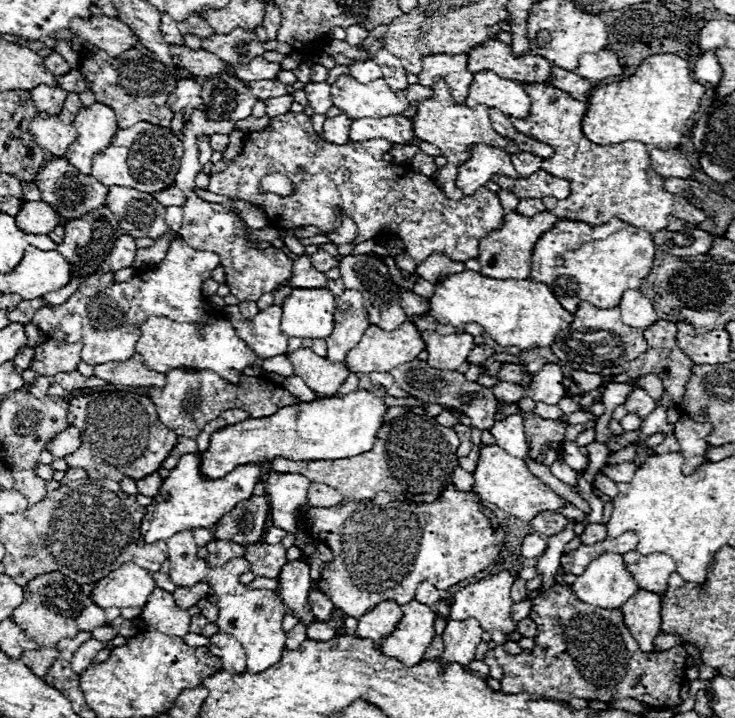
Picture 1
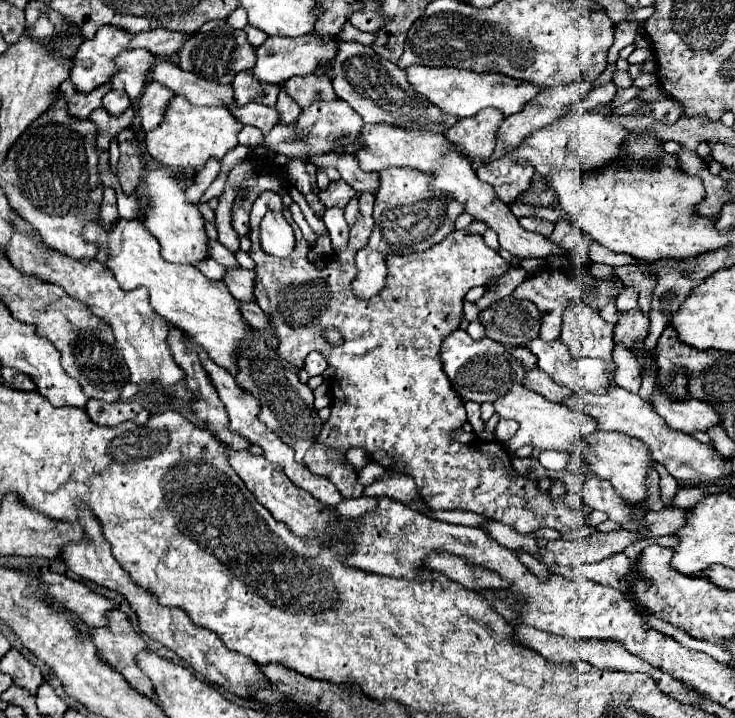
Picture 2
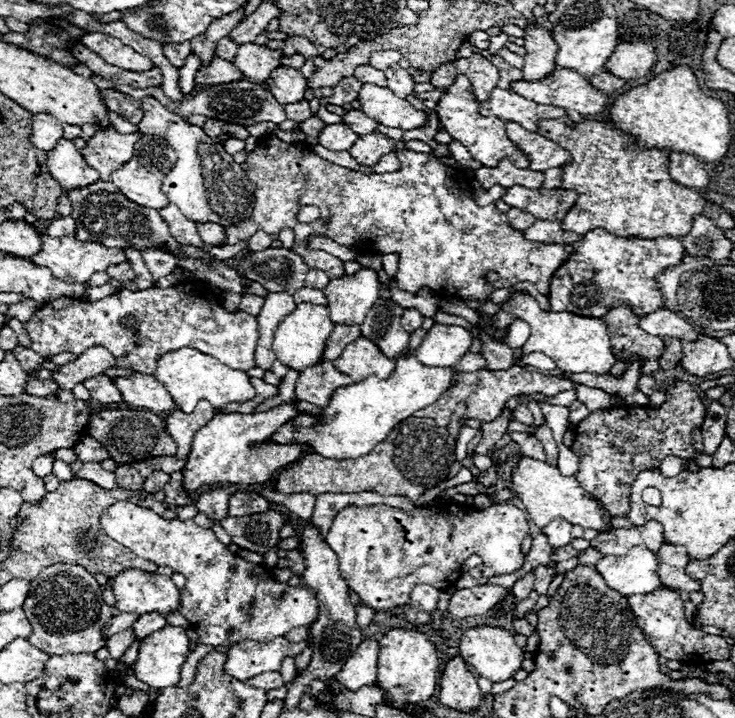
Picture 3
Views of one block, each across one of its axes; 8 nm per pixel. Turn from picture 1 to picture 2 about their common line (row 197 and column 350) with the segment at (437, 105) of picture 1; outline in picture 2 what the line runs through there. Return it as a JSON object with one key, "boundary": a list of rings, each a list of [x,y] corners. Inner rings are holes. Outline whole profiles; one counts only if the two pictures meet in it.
{"boundary":[[[360,448],[348,450],[348,452],[346,452],[346,458],[348,458],[348,462],[352,462],[352,466],[354,466],[356,470],[362,470],[362,468],[368,464],[368,456],[366,456],[364,450],[360,450]]]}

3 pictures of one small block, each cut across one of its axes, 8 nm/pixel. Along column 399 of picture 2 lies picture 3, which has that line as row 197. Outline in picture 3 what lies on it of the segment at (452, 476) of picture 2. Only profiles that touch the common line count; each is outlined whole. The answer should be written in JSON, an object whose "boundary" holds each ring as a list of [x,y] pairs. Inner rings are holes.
{"boundary":[[[276,136],[260,138],[258,146],[252,152],[248,152],[246,162],[242,164],[248,180],[254,186],[254,196],[256,196],[254,212],[242,224],[224,228],[226,230],[224,244],[238,244],[240,240],[248,240],[256,230],[274,234],[284,228],[292,228],[296,234],[294,250],[306,260],[308,268],[324,270],[330,278],[344,276],[344,262],[322,250],[310,250],[304,244],[304,238],[328,236],[340,246],[348,246],[348,248],[354,246],[356,250],[370,250],[378,254],[398,254],[398,272],[394,280],[400,290],[406,290],[412,294],[428,286],[436,292],[442,290],[442,294],[450,294],[456,298],[488,300],[488,294],[494,288],[512,288],[514,284],[524,282],[524,280],[536,284],[538,292],[548,294],[554,272],[572,252],[570,246],[526,240],[524,232],[514,230],[508,224],[506,214],[502,214],[494,204],[478,206],[472,198],[470,184],[462,178],[462,172],[456,168],[444,166],[434,154],[398,150],[398,160],[400,160],[398,172],[364,174],[364,172],[354,172],[350,168],[342,168],[328,160],[322,160],[306,144],[288,144],[288,142],[278,140]],[[302,206],[318,206],[320,218],[310,224],[298,222],[298,212]],[[488,272],[496,272],[498,280],[486,282],[484,276]]]}

